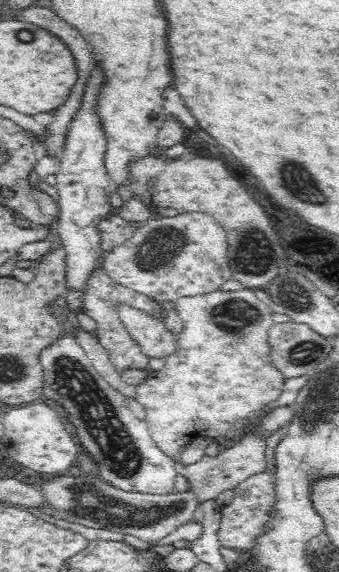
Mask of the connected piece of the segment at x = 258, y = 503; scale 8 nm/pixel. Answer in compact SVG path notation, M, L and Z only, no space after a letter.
M262 471L241 480L233 489L235 495L232 502L220 508L218 540L221 546L231 549L248 548L253 545L253 536L259 531L258 523L265 517L265 506L271 499L271 478Z

